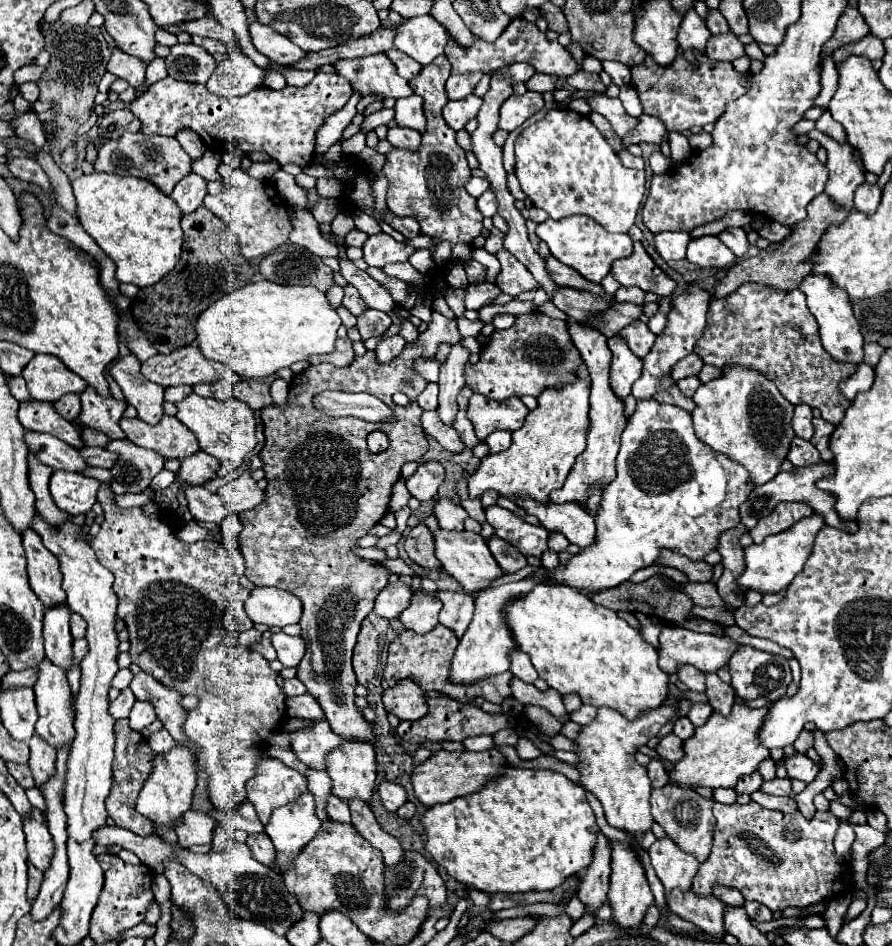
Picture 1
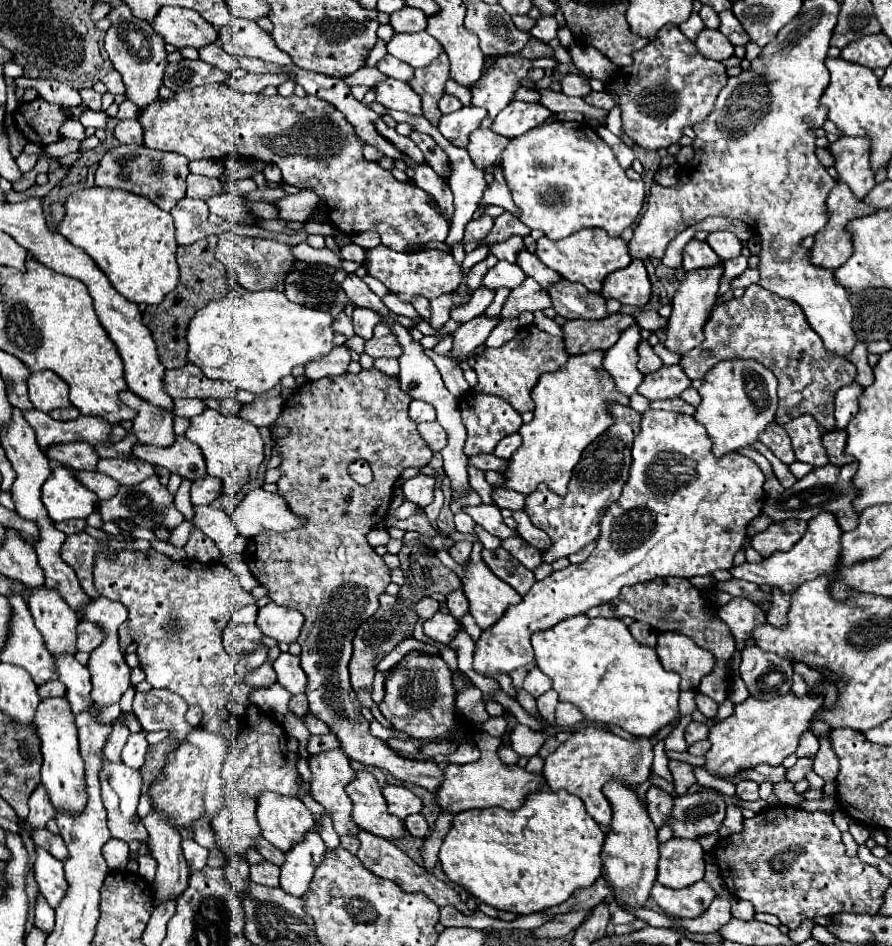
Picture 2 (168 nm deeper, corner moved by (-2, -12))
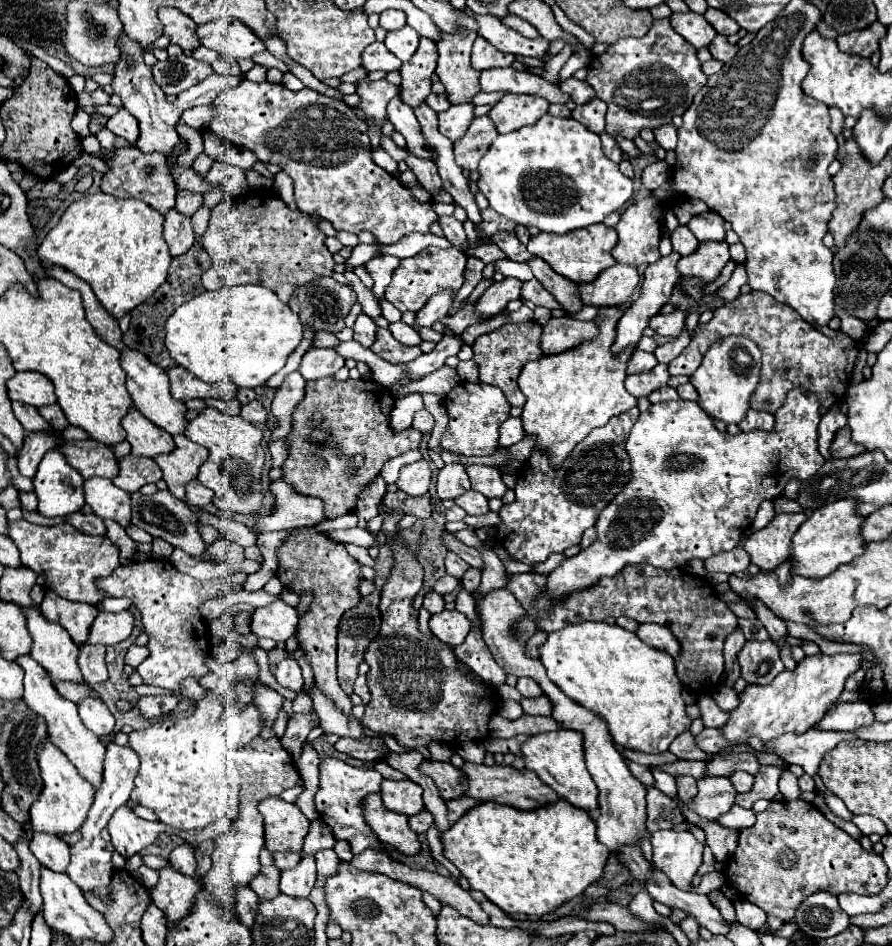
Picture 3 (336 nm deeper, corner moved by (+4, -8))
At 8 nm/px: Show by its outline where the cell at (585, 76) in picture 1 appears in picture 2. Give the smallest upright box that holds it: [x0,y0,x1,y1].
[585,92,615,112]

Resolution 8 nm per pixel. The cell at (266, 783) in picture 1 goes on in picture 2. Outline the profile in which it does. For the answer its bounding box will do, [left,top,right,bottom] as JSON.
[257,792,315,852]

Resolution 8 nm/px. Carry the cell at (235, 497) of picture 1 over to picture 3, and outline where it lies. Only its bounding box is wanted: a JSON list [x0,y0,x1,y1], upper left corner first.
[253,480,325,532]

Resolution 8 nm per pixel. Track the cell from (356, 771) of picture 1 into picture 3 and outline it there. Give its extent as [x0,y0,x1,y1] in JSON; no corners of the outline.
[361,794,419,854]

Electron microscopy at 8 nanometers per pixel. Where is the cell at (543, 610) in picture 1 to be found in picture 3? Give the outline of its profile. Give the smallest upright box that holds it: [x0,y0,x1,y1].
[539,622,691,754]

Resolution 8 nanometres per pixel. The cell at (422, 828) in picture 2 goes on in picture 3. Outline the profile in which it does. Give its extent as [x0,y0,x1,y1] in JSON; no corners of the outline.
[409,810,433,834]

